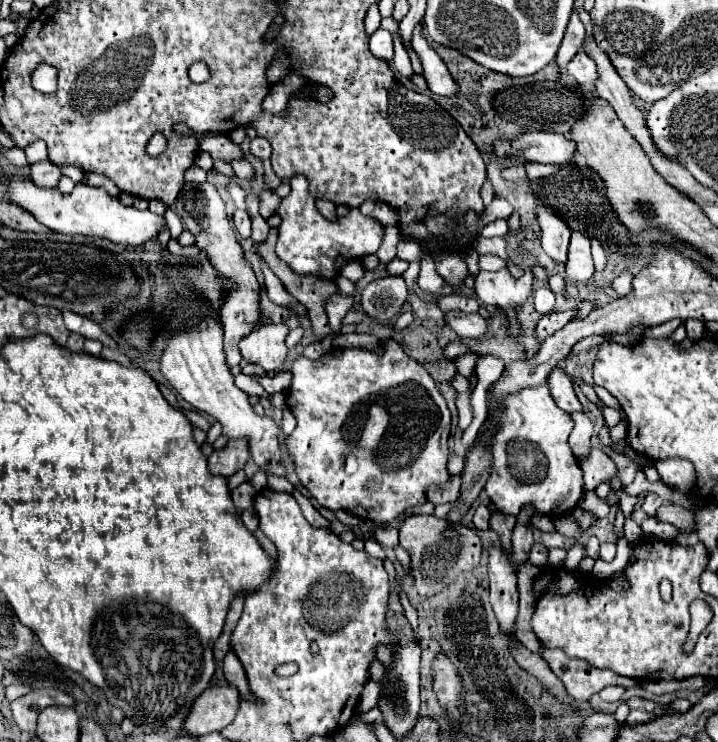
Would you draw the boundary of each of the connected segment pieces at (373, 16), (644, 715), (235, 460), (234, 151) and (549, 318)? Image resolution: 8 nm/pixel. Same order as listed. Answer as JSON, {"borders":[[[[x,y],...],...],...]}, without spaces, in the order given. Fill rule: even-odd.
{"borders":[[[[375,4],[369,8],[369,12],[365,16],[365,32],[371,36],[375,30],[379,30],[379,24],[381,24],[381,16],[379,16],[377,4]]],[[[631,710],[631,714],[627,716],[627,726],[637,726],[637,724],[649,724],[655,716],[643,710]]],[[[229,440],[225,448],[213,450],[213,454],[209,456],[209,468],[213,474],[231,476],[233,472],[241,470],[247,460],[247,440]]],[[[203,132],[203,134],[195,134],[199,138],[199,146],[201,150],[209,152],[213,158],[221,158],[225,162],[233,160],[233,158],[241,158],[241,148],[237,144],[233,144],[229,138],[225,138],[223,134],[215,134],[215,132]]],[[[568,310],[565,312],[549,312],[549,314],[545,314],[545,316],[539,320],[537,328],[535,328],[537,340],[543,342],[547,336],[555,334],[557,330],[561,330],[561,328],[563,328],[576,313],[577,310]]]]}

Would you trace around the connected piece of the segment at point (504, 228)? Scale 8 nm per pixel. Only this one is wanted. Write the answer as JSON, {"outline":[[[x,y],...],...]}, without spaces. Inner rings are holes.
{"outline":[[[495,220],[495,222],[487,224],[487,226],[481,230],[481,236],[485,236],[485,238],[493,238],[493,236],[507,236],[507,232],[509,232],[507,220]]]}

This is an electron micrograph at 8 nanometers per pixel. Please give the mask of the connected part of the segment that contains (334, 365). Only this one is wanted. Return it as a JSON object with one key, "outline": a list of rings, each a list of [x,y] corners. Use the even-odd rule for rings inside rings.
{"outline":[[[387,340],[385,342],[385,354],[375,354],[371,350],[365,348],[333,348],[329,352],[325,352],[319,360],[309,360],[305,356],[299,356],[293,362],[291,368],[293,380],[289,386],[289,394],[287,394],[287,406],[289,410],[295,414],[297,418],[297,428],[285,438],[285,448],[291,454],[293,466],[295,466],[295,474],[299,478],[299,482],[309,490],[309,494],[327,510],[347,510],[353,516],[359,516],[361,520],[369,520],[373,524],[391,524],[395,520],[401,520],[401,516],[415,506],[423,506],[427,504],[427,490],[431,486],[445,486],[449,484],[449,472],[447,472],[447,440],[449,440],[449,432],[451,432],[451,412],[447,408],[445,398],[441,396],[441,392],[437,390],[435,382],[431,380],[431,374],[423,368],[423,364],[419,364],[417,360],[413,360],[407,352],[407,348],[395,340]],[[363,404],[367,406],[367,420],[363,424]],[[367,480],[379,480],[381,490],[379,492],[367,492],[365,484]]]}

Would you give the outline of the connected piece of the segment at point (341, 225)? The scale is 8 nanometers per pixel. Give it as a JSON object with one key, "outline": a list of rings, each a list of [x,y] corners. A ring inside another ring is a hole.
{"outline":[[[303,176],[291,178],[291,194],[283,198],[276,212],[281,216],[281,224],[275,254],[299,276],[311,274],[317,278],[333,280],[345,262],[377,252],[383,240],[383,226],[377,220],[363,216],[359,208],[351,208],[345,218],[329,222],[317,212],[315,202],[316,199],[309,194],[307,180],[303,180]]]}

